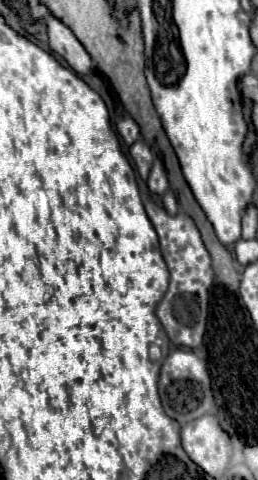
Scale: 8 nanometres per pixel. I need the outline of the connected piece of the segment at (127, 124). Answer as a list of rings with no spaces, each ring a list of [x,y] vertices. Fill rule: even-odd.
[[[123,118],[119,124],[117,124],[117,130],[119,130],[119,134],[121,134],[121,138],[123,138],[123,142],[127,144],[127,146],[131,146],[137,138],[139,138],[139,126],[135,124],[135,120],[133,118]]]

